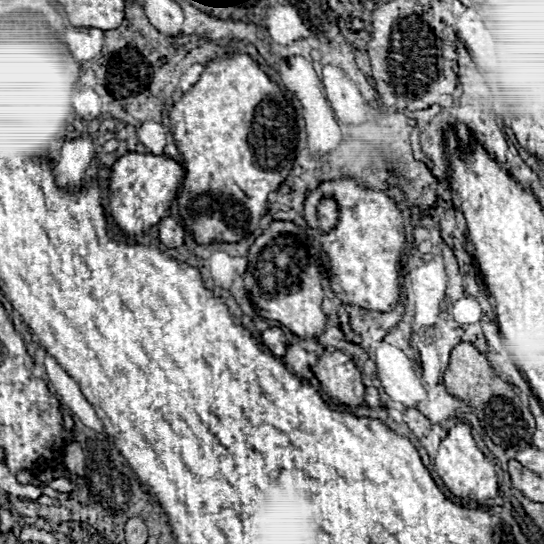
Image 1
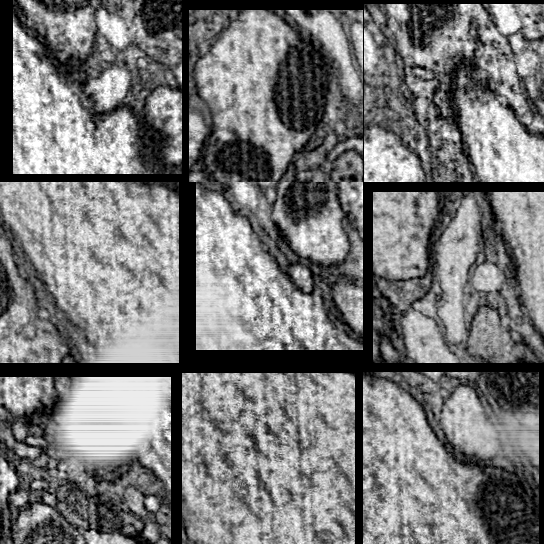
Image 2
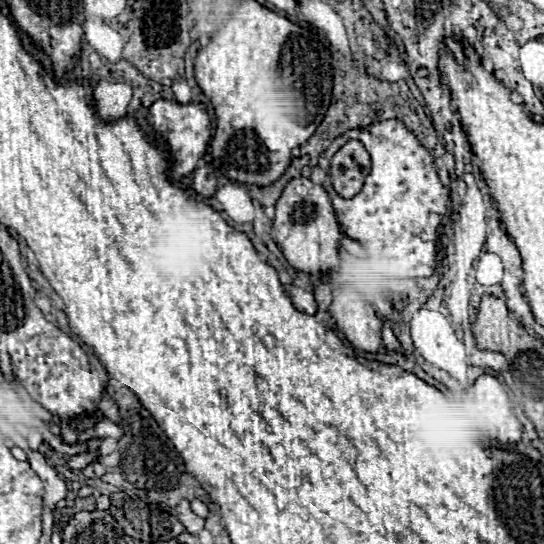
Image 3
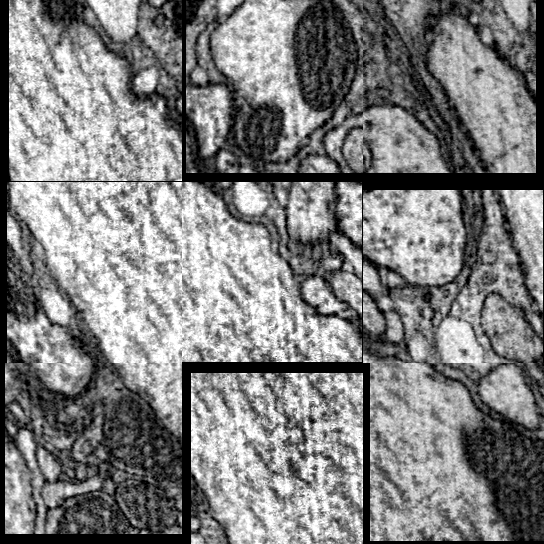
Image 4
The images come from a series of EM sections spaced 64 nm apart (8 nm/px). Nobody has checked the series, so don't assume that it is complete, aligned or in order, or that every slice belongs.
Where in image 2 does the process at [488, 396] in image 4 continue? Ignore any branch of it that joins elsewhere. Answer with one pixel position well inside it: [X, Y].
[464, 420]

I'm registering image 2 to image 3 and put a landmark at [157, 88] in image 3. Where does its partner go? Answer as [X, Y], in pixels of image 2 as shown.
[162, 68]

